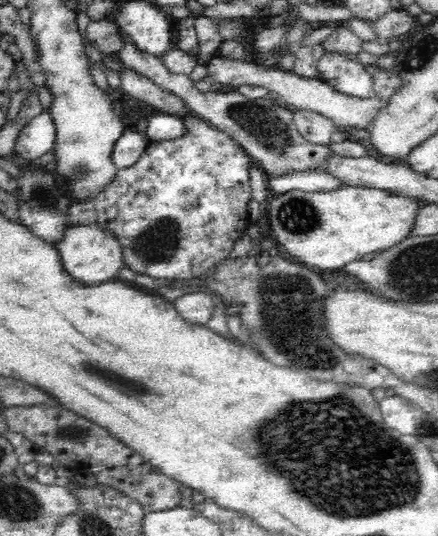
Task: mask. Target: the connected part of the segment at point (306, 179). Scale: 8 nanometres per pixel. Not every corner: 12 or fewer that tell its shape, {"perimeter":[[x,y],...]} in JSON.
{"perimeter":[[288,170],[266,176],[282,196],[292,190],[324,192],[340,186],[322,170]]}

